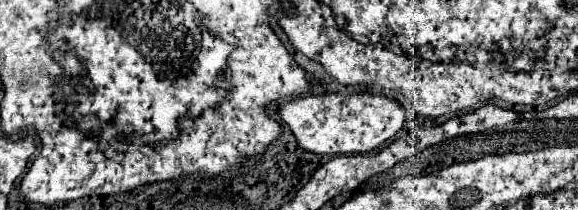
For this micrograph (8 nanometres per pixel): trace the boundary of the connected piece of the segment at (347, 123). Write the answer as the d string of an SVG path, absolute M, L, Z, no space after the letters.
M310 94L278 106L300 148L312 154L366 154L390 140L406 120L404 108L382 94Z

